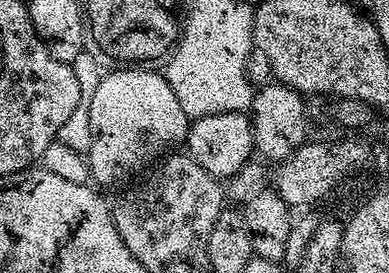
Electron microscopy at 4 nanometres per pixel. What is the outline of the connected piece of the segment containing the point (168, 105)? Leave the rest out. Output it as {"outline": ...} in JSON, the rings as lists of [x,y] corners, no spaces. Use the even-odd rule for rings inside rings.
{"outline":[[[115,70],[104,74],[86,108],[100,108],[100,124],[120,124],[120,128],[152,128],[156,140],[172,140],[172,150],[181,147],[188,137],[190,117],[178,103],[167,77],[156,70]]]}

